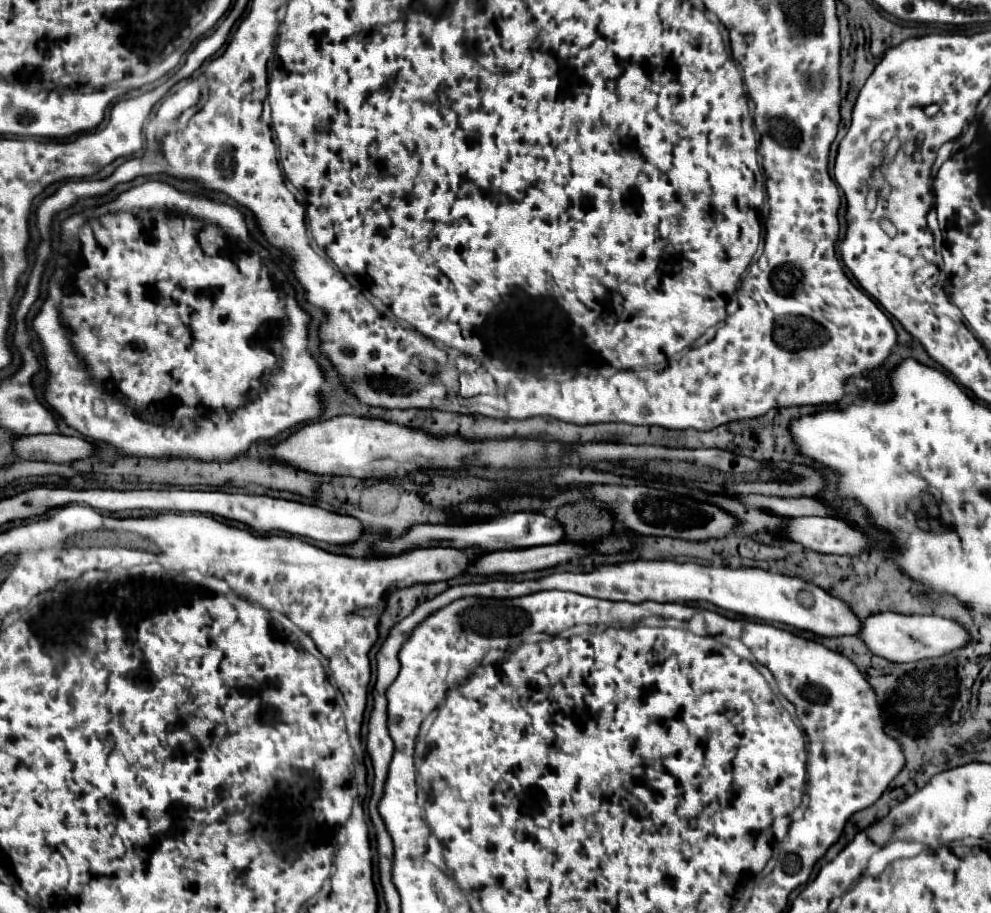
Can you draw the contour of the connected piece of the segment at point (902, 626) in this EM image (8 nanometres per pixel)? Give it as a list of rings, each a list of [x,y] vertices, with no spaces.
[[[882,612],[866,618],[858,636],[872,654],[890,662],[914,662],[922,658],[942,656],[968,642],[966,630],[962,630],[962,626],[954,624],[952,620],[938,616],[904,616],[896,612]]]

